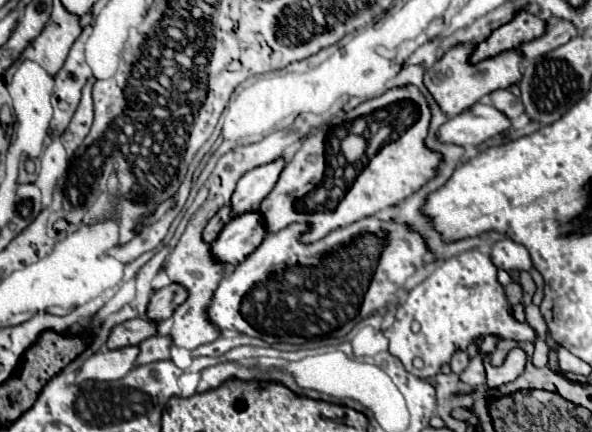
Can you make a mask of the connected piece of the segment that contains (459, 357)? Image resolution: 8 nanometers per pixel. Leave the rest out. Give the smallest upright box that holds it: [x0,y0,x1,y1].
[451,349,469,373]

